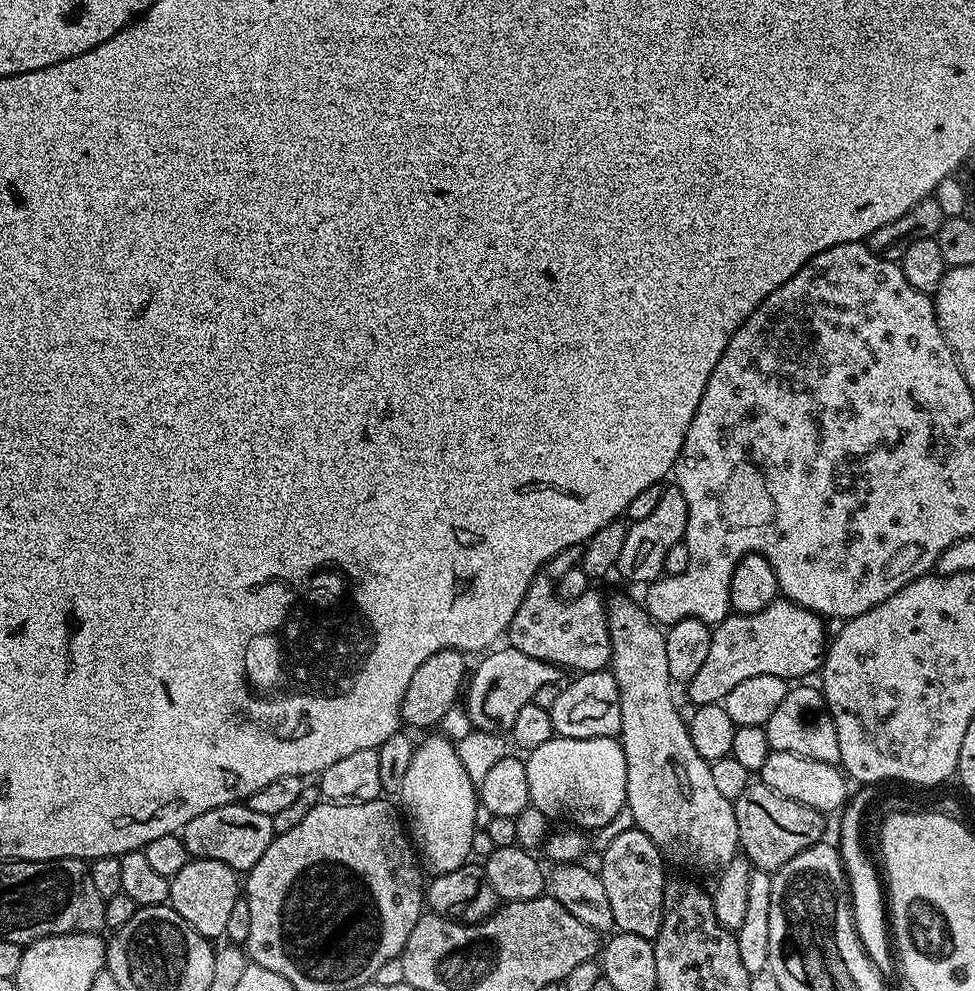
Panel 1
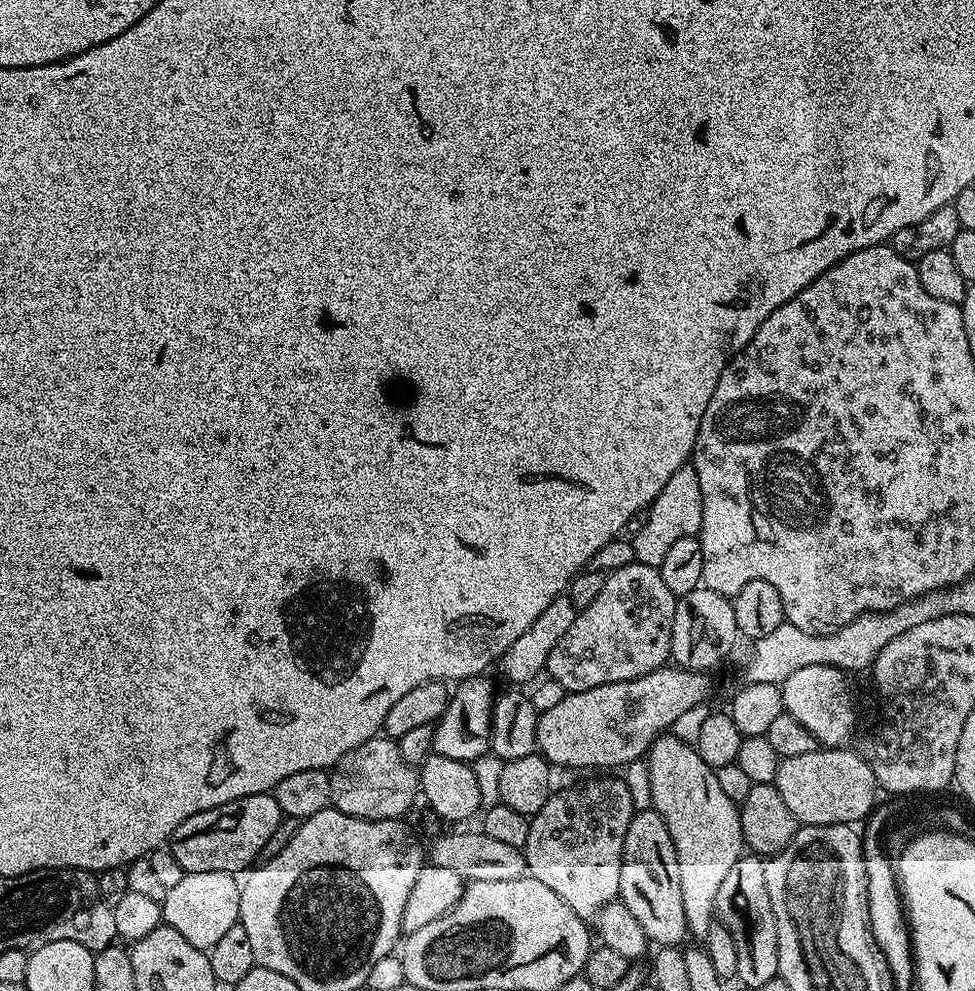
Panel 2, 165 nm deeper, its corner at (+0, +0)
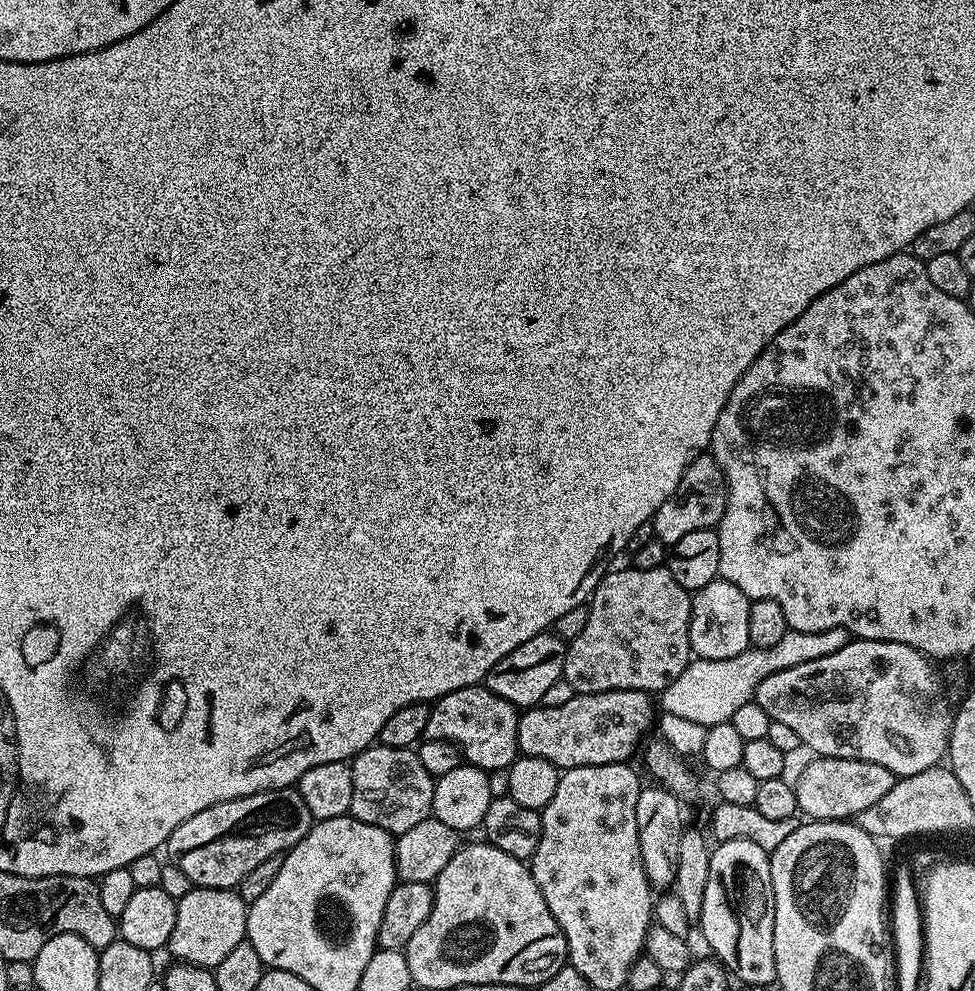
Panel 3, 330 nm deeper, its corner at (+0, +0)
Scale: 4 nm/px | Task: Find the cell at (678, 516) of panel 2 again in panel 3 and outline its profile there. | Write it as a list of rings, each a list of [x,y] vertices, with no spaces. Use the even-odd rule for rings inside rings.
[[[710,454],[694,458],[694,462],[686,466],[686,474],[682,474],[682,482],[678,482],[674,494],[670,494],[670,498],[666,498],[652,516],[656,539],[665,546],[671,546],[686,538],[686,534],[694,534],[694,530],[715,529],[726,510],[727,501],[728,483],[722,474],[722,466],[718,466]]]

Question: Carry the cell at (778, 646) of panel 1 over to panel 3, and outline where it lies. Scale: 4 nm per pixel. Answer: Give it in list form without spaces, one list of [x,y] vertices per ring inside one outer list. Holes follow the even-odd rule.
[[[614,690],[613,692],[604,692],[598,694],[582,693],[570,698],[570,702],[566,702],[563,706],[557,708],[545,708],[543,706],[533,706],[527,710],[520,712],[520,721],[518,722],[518,746],[520,752],[525,756],[537,756],[538,758],[546,758],[546,762],[553,764],[555,768],[567,770],[569,768],[577,768],[578,766],[602,766],[603,764],[622,764],[631,761],[632,755],[636,752],[636,747],[640,744],[640,739],[647,734],[648,731],[653,731],[654,714],[652,718],[652,704],[654,708],[654,700],[647,692],[639,692],[638,690]]]

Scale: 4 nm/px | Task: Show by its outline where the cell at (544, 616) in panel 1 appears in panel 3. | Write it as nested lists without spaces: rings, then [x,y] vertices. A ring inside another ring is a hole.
[[[655,539],[646,542],[642,550],[631,553],[630,559],[636,568],[620,568],[617,572],[605,571],[604,577],[593,590],[588,604],[586,627],[582,634],[568,644],[566,666],[562,679],[570,682],[574,691],[588,688],[586,694],[598,694],[596,688],[605,692],[614,690],[638,690],[649,694],[663,692],[693,659],[690,646],[690,614],[692,613],[693,593],[687,592],[678,582],[666,564],[666,546]]]

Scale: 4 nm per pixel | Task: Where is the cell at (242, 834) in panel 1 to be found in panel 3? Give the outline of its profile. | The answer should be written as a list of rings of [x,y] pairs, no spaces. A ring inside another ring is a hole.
[[[295,787],[243,796],[210,806],[194,818],[186,818],[166,845],[167,859],[197,888],[235,889],[266,858],[284,856],[306,838],[314,821],[302,794]]]

